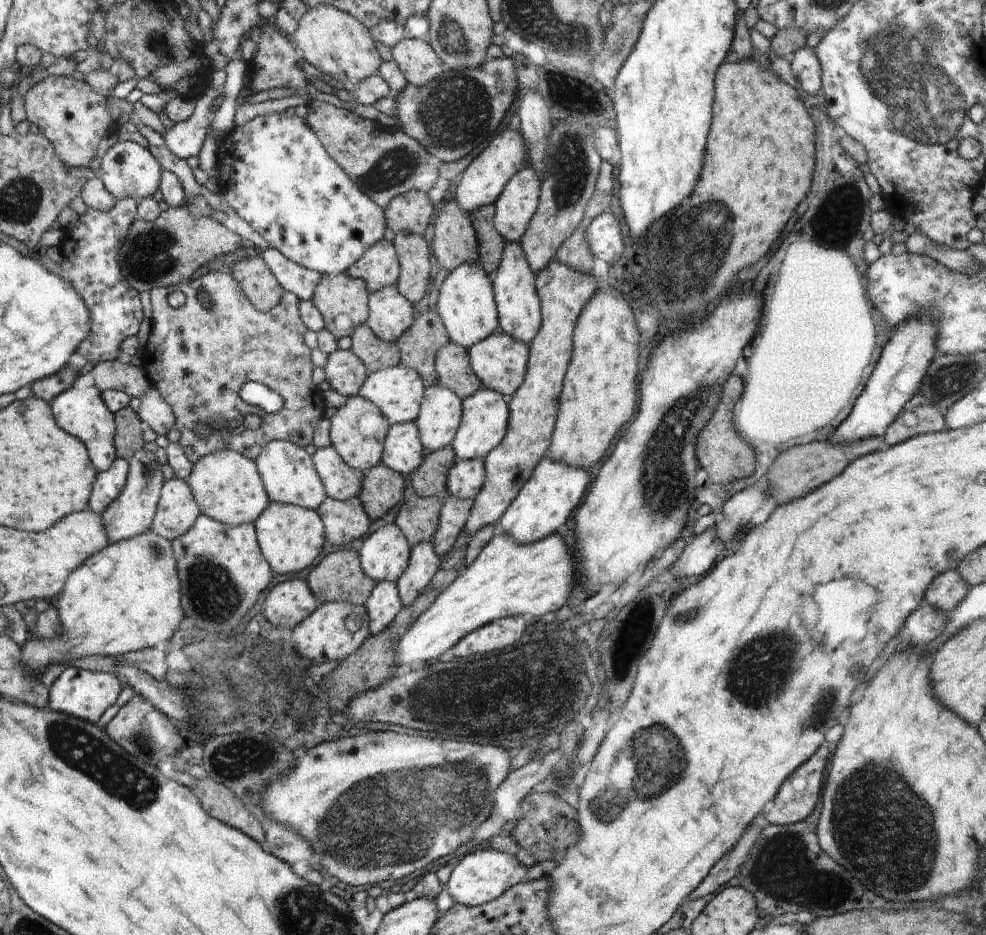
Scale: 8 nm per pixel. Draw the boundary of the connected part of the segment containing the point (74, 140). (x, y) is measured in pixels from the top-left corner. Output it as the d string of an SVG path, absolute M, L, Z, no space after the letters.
M50 74L24 95L28 122L36 124L40 133L48 137L60 162L73 168L88 168L96 156L100 140L110 133L114 120L108 102L109 98L98 94L86 80Z

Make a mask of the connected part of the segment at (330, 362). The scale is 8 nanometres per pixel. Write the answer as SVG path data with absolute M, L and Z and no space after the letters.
M336 349L332 354L327 355L325 373L326 380L331 386L331 389L342 396L350 398L358 395L360 388L364 384L367 377L366 366L350 349Z

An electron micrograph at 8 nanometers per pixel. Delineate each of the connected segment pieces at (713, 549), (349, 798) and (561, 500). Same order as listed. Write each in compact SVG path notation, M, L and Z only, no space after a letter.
M710 526L696 535L694 542L687 543L676 564L672 564L672 572L676 574L676 578L701 577L715 565L723 547L724 543L716 536L714 526Z
M392 731L368 732L362 736L349 736L339 738L332 742L323 742L322 744L310 747L310 750L302 756L296 757L296 766L294 770L290 770L290 774L286 774L284 778L278 778L276 782L270 782L262 802L257 806L262 806L262 810L266 812L266 816L270 820L276 820L278 824L288 824L294 832L298 832L304 840L308 840L308 844L312 846L314 854L326 854L326 859L320 864L324 866L329 876L334 876L350 886L375 886L386 880L398 880L404 878L416 870L422 870L424 866L454 852L462 842L468 842L474 834L474 830L492 812L492 804L494 804L494 794L496 788L504 782L504 778L510 772L510 751L506 748L488 743L472 740L454 739L454 738L429 738L424 736L403 735Z
M546 456L536 465L532 476L504 511L497 527L501 532L506 532L516 544L532 544L548 538L558 532L558 528L582 502L588 484L588 469L564 466Z

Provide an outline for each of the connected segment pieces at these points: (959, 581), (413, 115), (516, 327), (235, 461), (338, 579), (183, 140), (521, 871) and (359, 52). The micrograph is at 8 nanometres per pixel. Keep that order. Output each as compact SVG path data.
M957 569L946 571L928 585L924 593L924 603L948 613L964 600L968 591L968 584Z
M510 57L485 60L476 68L460 68L460 70L447 68L438 78L430 80L426 86L419 87L408 83L396 98L401 130L412 136L414 140L418 140L431 156L440 158L442 163L453 163L464 158L476 146L494 136L498 124L510 108L518 86L516 66L512 62L514 60Z
M517 242L505 243L500 266L493 280L499 330L527 345L534 340L541 327L541 306L536 294L536 277L537 275L530 270L530 264L521 245Z
M231 450L211 452L197 460L187 480L201 514L228 526L254 523L271 503L255 461Z
M344 548L324 556L319 564L312 566L307 578L307 585L320 604L349 602L353 605L364 606L376 583L362 572L359 553Z
M206 88L196 97L192 116L167 130L163 138L172 154L181 159L199 154L208 136L208 128L210 128L208 116L212 113L212 102L216 97L217 94L213 89Z
M494 849L479 850L466 854L454 866L454 870L450 873L450 878L445 885L455 903L475 907L502 896L508 888L522 883L526 874L528 874L528 868L516 858L516 855L512 856Z
M320 4L316 8L309 8L297 21L296 32L292 42L301 57L327 75L343 85L343 90L354 90L357 84L364 84L366 78L379 74L382 59L369 29L351 14L342 12L328 4Z

